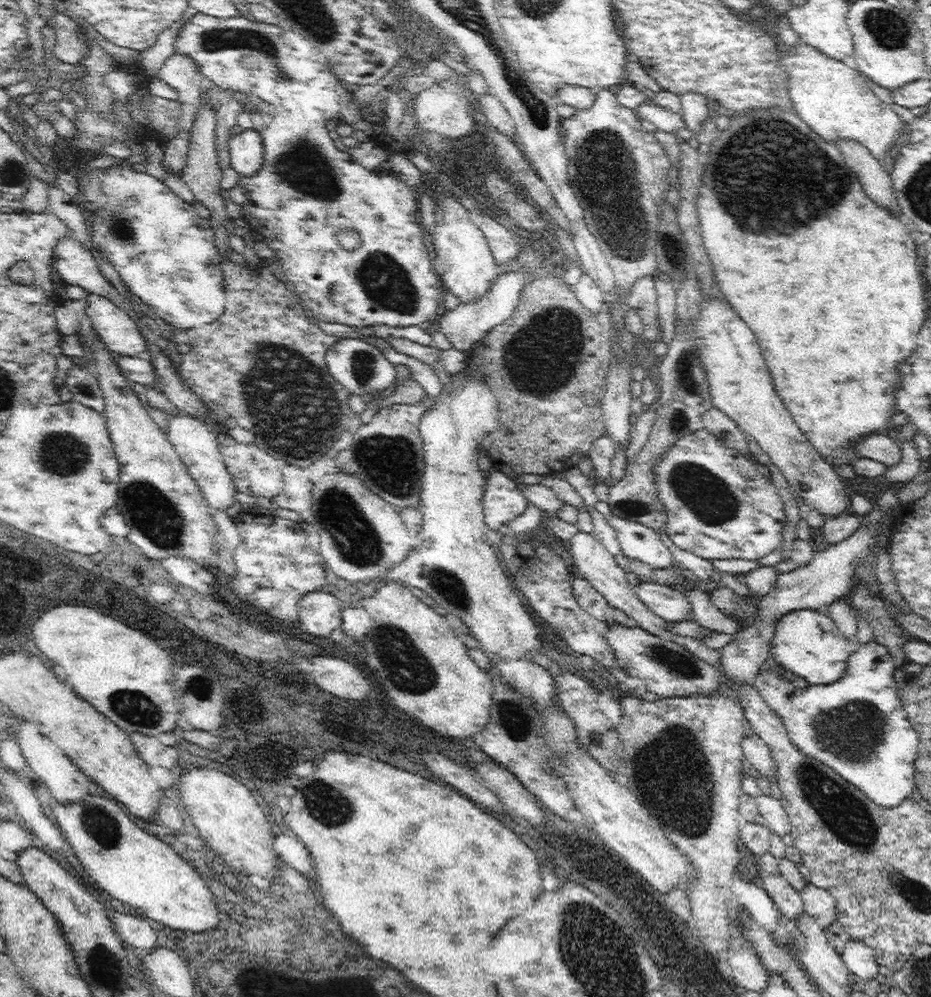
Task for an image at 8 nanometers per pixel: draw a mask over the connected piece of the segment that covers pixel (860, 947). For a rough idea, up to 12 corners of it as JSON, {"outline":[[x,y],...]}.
{"outline":[[847,942],[840,955],[862,980],[878,976],[878,960],[864,942]]}

